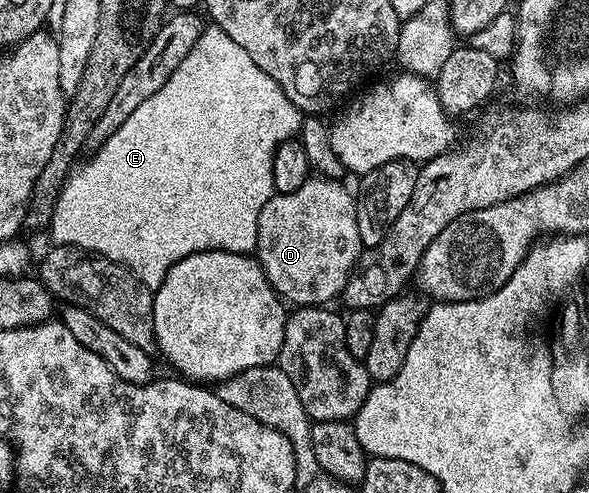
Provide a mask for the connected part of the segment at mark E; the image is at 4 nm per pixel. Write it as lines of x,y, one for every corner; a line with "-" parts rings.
210,25
203,30
202,36
196,41
192,53
180,61
176,73
168,77
164,89
160,93
152,93
108,141
104,141
101,147
93,152
94,155
86,164
75,166
70,172
66,183
62,186
62,192
58,194
58,200
52,213
52,221
48,228
48,234
54,238
53,242
60,247
80,247
83,251
102,256
103,259
111,259
113,263
120,263
127,267
133,275
148,288
156,289
164,281
169,270
184,257
195,255
201,251
227,251
228,253
240,253
249,255
258,250
258,218
260,209
268,205
268,201
276,194
274,190
274,178
272,177
272,161
276,157
276,149
282,144
295,138
302,129
304,112
248,57
247,51
241,45
236,45
228,33
224,33
216,26

